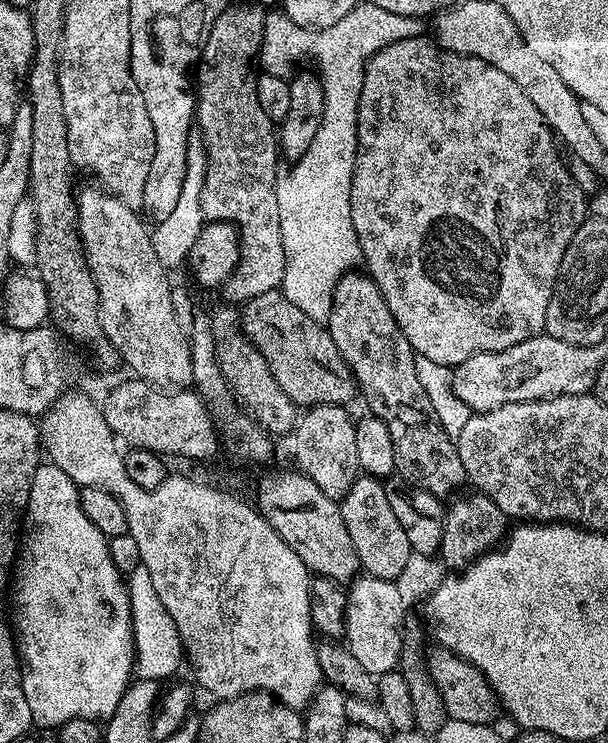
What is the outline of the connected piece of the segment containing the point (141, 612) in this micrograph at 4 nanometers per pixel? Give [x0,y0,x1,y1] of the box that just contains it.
[126,565,186,681]

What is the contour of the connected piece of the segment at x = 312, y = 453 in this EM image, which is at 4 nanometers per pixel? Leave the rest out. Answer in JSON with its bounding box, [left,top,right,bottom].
[291,404,361,501]

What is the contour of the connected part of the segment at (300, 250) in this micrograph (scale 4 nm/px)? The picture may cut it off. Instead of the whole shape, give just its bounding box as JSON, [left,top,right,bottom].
[258,2,421,322]

